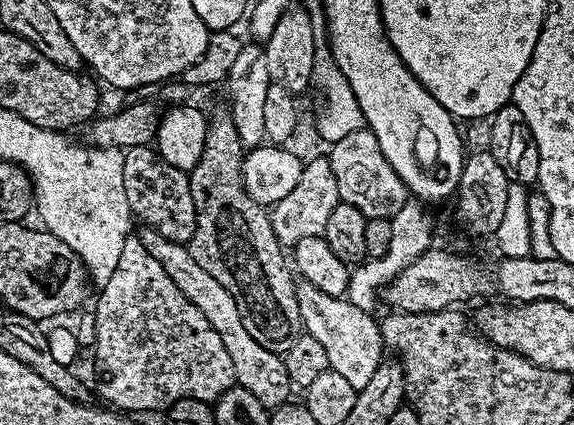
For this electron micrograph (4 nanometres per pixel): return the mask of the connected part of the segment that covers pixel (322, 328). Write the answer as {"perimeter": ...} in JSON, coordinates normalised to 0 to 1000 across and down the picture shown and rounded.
{"perimeter":[[[521,659],[512,687],[531,786],[551,795],[571,838],[575,871],[591,878],[613,906],[620,922],[629,920],[648,894],[652,878],[667,854],[672,814],[666,798],[664,762],[646,734],[613,718],[605,701],[578,699],[551,680],[542,664]]]}

